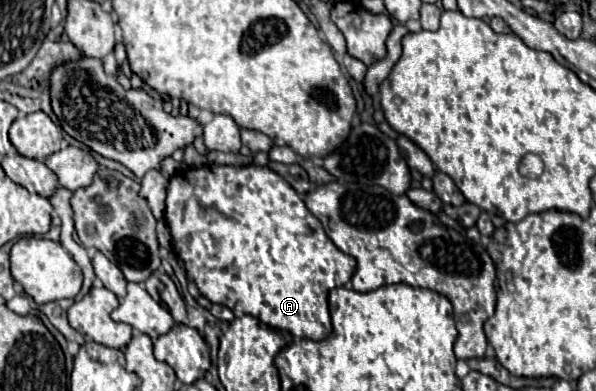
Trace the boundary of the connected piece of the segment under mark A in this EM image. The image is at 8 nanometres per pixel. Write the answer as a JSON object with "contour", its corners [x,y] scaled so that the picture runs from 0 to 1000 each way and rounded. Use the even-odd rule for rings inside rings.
{"contour":[[[346,419],[292,445],[282,476],[275,558],[289,598],[289,634],[309,670],[312,706],[356,777],[372,777],[386,793],[403,783],[409,803],[430,808],[443,829],[503,864],[540,870],[554,859],[550,747],[587,721],[597,665],[560,629],[500,491],[450,425]]]}

